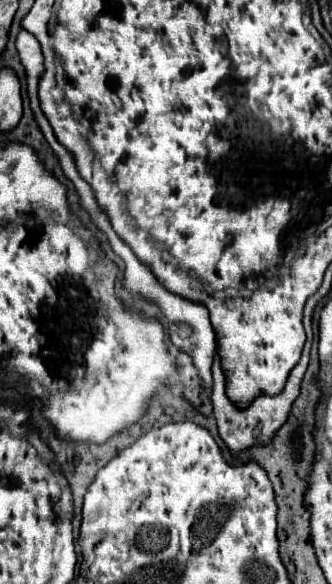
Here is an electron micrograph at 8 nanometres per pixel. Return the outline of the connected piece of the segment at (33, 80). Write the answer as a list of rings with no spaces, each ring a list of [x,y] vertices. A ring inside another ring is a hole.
[[[20,31],[16,37],[16,49],[18,49],[18,57],[20,63],[24,65],[26,71],[26,91],[28,93],[36,93],[36,85],[38,85],[38,75],[42,73],[42,51],[38,41],[34,39],[34,35]]]

